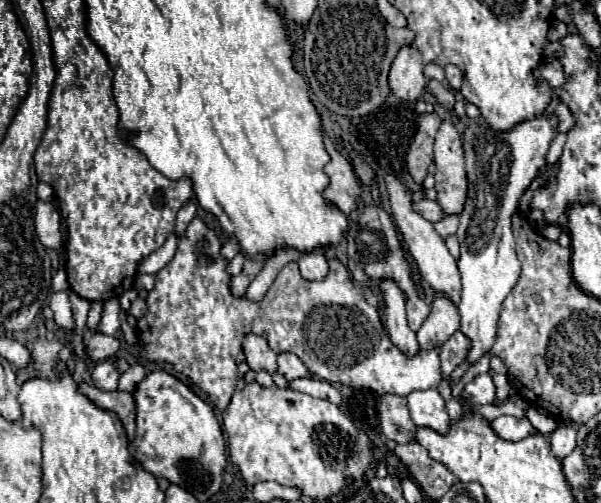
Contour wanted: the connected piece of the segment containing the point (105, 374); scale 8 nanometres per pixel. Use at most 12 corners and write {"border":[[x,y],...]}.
{"border":[[99,362],[91,378],[99,390],[117,390],[119,372]]}

